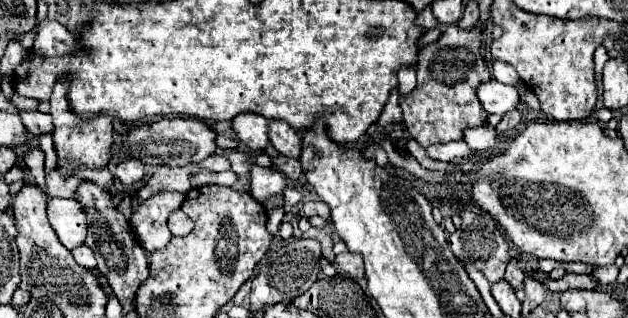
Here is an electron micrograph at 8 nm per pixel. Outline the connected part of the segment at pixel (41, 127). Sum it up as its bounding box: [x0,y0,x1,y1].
[19,109,53,135]

